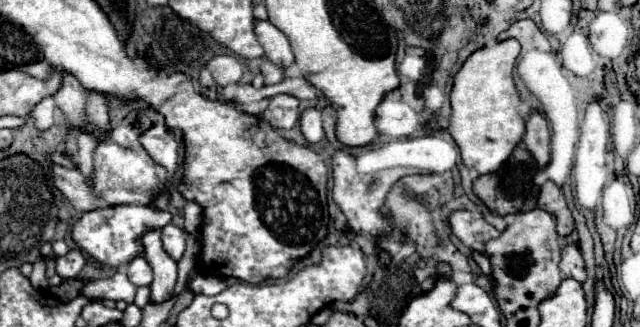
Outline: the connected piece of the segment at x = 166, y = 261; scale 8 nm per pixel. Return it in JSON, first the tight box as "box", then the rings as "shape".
{"box":[142,231,178,303],"shape":[[[150,231],[148,235],[144,235],[142,243],[146,253],[144,257],[154,271],[154,281],[150,285],[150,303],[164,303],[174,295],[174,285],[178,279],[176,261],[172,261],[162,249],[160,231]]]}

